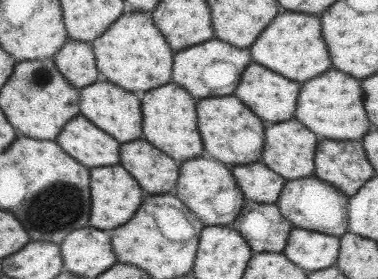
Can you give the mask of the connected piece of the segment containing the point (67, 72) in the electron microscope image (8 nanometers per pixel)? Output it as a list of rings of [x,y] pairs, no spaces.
[[[68,40],[52,61],[66,82],[75,88],[84,88],[100,79],[90,43]]]

